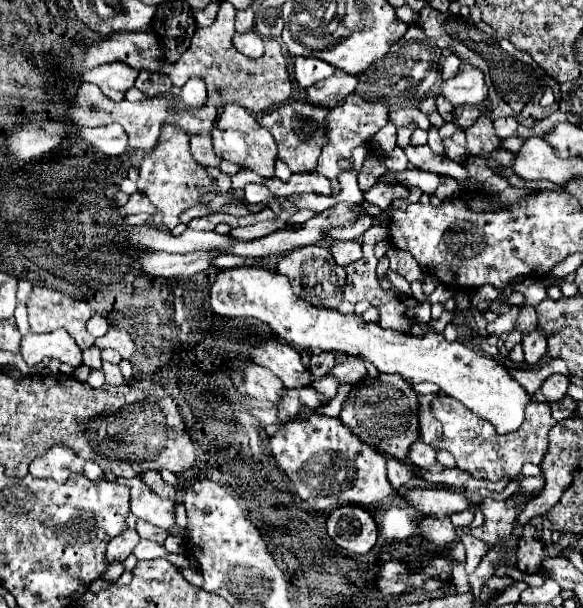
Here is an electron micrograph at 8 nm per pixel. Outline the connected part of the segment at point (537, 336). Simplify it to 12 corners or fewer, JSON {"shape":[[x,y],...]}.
{"shape":[[536,330],[522,340],[524,362],[536,366],[546,354],[546,338]]}

